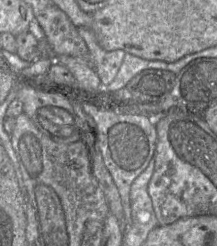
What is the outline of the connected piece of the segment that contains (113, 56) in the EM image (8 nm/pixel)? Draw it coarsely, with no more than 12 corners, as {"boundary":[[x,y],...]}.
{"boundary":[[78,29],[102,87],[116,77],[126,52],[105,50],[91,29]]}

